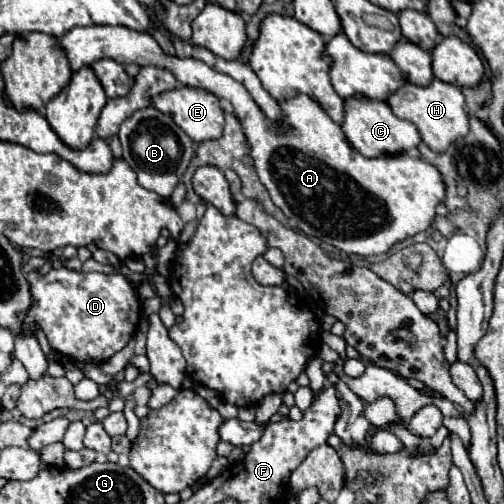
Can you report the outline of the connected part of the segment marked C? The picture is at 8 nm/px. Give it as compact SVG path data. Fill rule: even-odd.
M352 95L344 101L344 121L342 131L346 139L352 143L354 149L358 149L364 157L378 157L378 155L396 155L410 149L416 149L420 143L418 129L406 121L398 119L390 107L384 101L368 99L364 95Z

